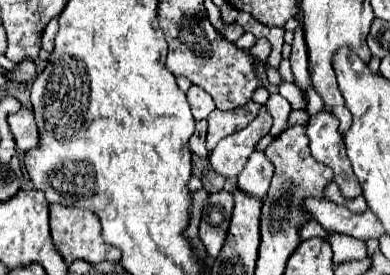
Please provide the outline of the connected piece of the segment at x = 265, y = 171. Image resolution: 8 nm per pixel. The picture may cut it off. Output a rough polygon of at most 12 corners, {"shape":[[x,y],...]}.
{"shape":[[253,152],[239,178],[239,190],[263,200],[273,164]]}

